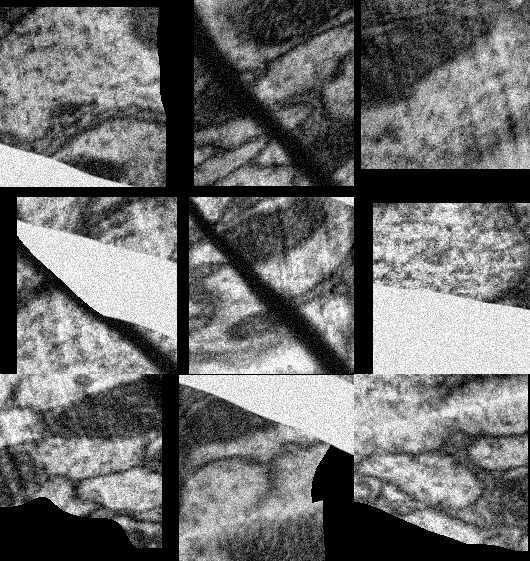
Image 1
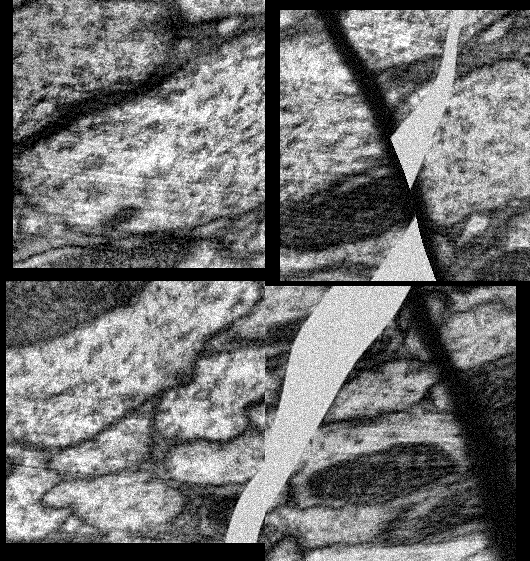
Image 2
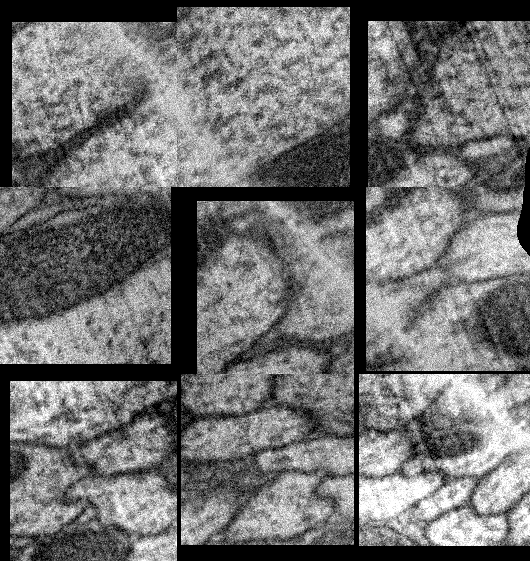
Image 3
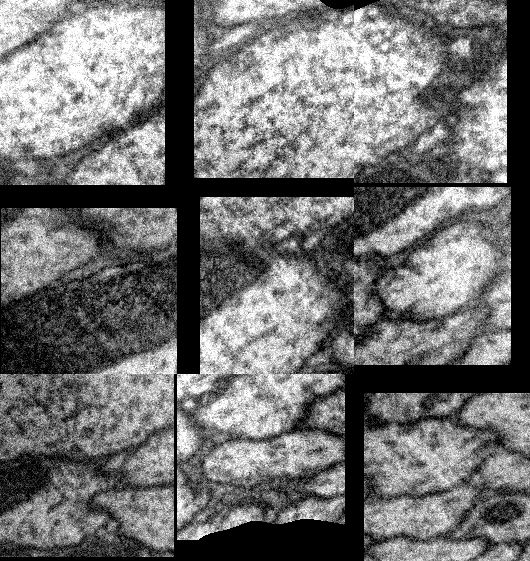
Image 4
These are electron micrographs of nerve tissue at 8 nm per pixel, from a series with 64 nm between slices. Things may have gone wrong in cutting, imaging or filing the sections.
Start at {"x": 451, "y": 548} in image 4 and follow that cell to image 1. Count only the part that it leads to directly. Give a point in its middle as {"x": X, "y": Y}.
{"x": 136, "y": 489}

